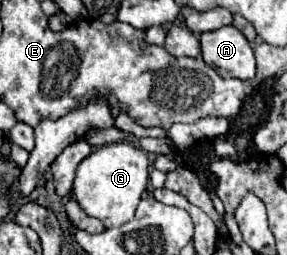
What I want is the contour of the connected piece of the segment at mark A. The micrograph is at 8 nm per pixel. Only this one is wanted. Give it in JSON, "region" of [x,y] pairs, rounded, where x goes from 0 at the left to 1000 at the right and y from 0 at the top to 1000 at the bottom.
{"region":[[[774,102],[760,118],[711,125],[697,173],[711,243],[746,267],[774,306],[885,306],[885,204],[829,110]]]}

